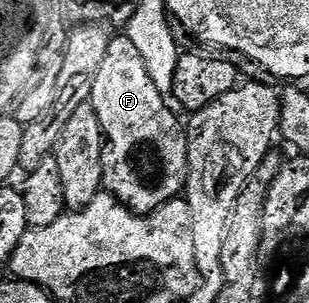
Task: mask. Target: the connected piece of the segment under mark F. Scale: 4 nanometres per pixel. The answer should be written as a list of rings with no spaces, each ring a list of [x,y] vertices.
[[[125,33],[115,34],[104,53],[94,79],[90,82],[90,98],[102,126],[102,185],[123,207],[135,213],[149,213],[169,199],[179,198],[188,183],[188,147],[178,128],[178,119],[166,108],[163,92],[156,89],[136,45]]]

